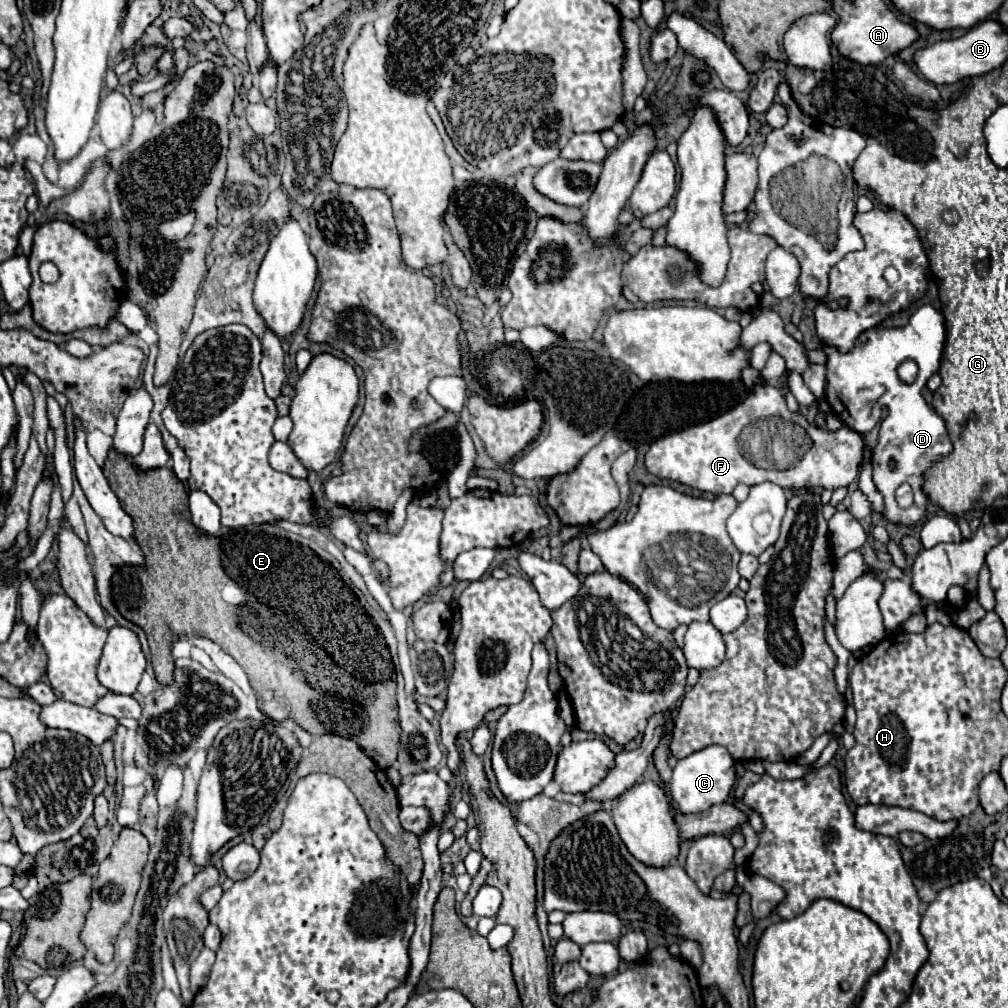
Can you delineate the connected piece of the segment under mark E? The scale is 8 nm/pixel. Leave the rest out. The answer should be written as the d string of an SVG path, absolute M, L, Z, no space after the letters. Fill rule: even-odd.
M110 448L108 458L104 462L104 476L110 482L112 492L118 496L120 506L124 508L124 512L132 518L134 522L134 540L138 542L140 550L144 552L144 560L146 566L120 566L116 570L116 574L112 576L112 602L118 608L118 612L134 622L136 626L140 626L146 632L148 644L150 644L150 654L152 654L152 666L156 672L156 678L160 684L172 684L172 672L174 672L174 660L172 660L172 652L170 652L170 642L174 638L178 638L180 634L200 634L200 636L208 636L210 640L214 640L218 646L222 646L246 672L250 684L258 697L262 710L262 700L266 692L272 692L274 698L286 698L290 704L290 718L294 722L298 722L304 730L312 732L312 734L340 734L344 738L354 740L360 748L364 748L366 756L372 758L380 768L390 766L396 756L398 756L398 748L400 748L400 722L398 722L398 702L396 702L396 680L394 680L394 666L392 666L392 656L390 652L384 650L376 650L376 646L370 644L370 616L366 614L366 610L362 608L362 604L358 602L356 594L352 592L350 586L346 586L338 574L338 570L324 562L320 556L316 556L312 550L302 548L298 542L292 542L288 538L276 538L272 534L266 532L256 532L256 530L230 530L224 536L213 536L198 530L191 522L190 512L188 509L188 494L184 488L184 484L180 480L176 480L174 472L170 468L152 468L152 470L142 470L136 464L132 464L132 458L118 454L114 448ZM232 582L238 592L238 588L242 590L242 604L240 598L234 602L226 602L222 598L222 588L226 588L226 584Z

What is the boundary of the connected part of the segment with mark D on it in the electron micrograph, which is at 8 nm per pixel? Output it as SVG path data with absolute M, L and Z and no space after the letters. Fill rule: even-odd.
M932 308L932 314L928 316L916 312L906 326L872 328L866 334L866 344L858 344L856 340L854 348L844 354L838 348L822 343L822 349L826 353L826 400L844 422L844 426L858 434L870 432L880 422L880 403L886 405L888 414L879 424L878 442L872 450L874 482L884 496L888 522L916 524L926 510L926 496L922 500L922 474L938 460L938 456L952 450L946 426L940 426L944 424L944 420L926 404L920 394L926 380L938 372L942 360L946 340L944 314L936 308ZM908 358L916 360L920 368L918 380L914 384L902 384L896 376L896 368ZM836 398L844 408L836 408ZM890 462L894 462L894 468L890 466ZM902 482L908 482L914 490L914 504L910 508L900 508L894 500L894 492Z

